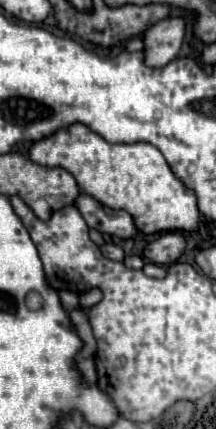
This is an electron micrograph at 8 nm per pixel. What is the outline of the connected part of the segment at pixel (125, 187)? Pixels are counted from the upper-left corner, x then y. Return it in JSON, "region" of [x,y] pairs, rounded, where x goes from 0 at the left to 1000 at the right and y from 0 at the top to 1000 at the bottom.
{"region":[[[333,289],[148,336],[139,373],[213,392],[315,396],[389,452],[417,452],[500,485],[602,494],[667,545],[917,536],[926,494],[907,452],[787,396],[750,354],[685,331],[509,336],[407,294]]]}

